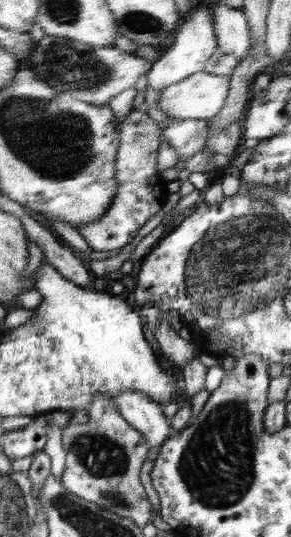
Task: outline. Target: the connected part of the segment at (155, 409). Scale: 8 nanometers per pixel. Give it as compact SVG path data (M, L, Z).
M122 392L114 398L114 404L123 418L130 421L147 439L151 449L163 444L170 436L170 427L164 408L143 392Z

